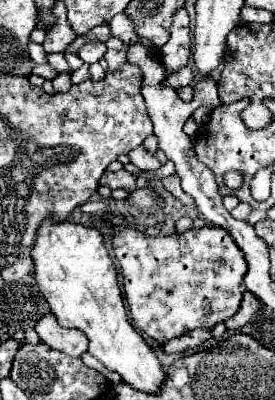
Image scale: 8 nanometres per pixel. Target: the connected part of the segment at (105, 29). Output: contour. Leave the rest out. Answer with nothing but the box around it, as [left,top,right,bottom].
[69,25,111,53]

